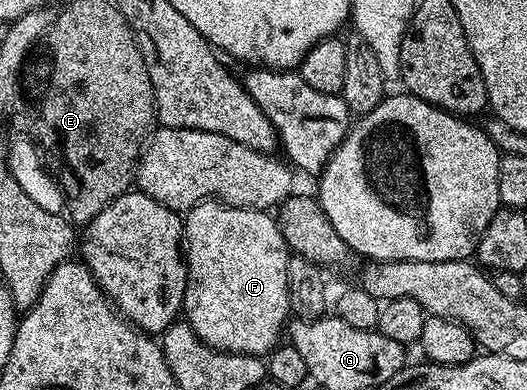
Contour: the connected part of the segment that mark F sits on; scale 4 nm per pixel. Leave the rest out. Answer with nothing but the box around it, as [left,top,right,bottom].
[183,200,291,357]

